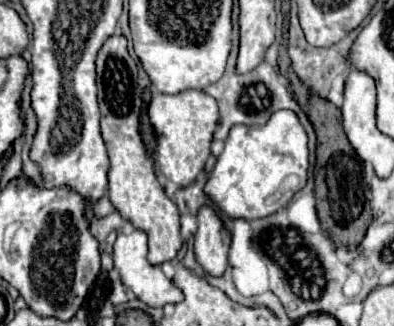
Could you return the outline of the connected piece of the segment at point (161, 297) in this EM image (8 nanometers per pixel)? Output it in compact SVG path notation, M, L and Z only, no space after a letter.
M131 232L131 234L117 234L117 240L113 244L113 262L121 272L121 280L131 292L143 300L149 306L165 306L165 304L177 304L183 300L183 292L175 288L175 282L169 280L159 266L149 264L147 260L147 234L145 232Z

